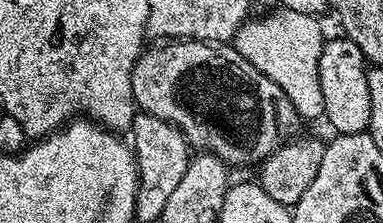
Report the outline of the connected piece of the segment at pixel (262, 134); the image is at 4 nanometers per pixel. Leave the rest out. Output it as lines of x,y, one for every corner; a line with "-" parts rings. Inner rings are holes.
168,40
152,44
155,44
152,48
151,45
144,47
143,52
137,58
137,62
131,71
131,85
133,86
133,98
135,99
136,109
139,112
148,112
150,116
156,116
172,124
186,138
188,145
192,149
211,152
228,166
234,166
234,164
252,164
252,166
258,166
267,157
274,154
279,149
280,144
290,141
298,133
295,131
299,128
301,117
299,111
293,106
291,99
283,93
275,82
270,80
261,70
257,70
257,66
253,66
253,62
245,59
230,43
208,42
206,40

